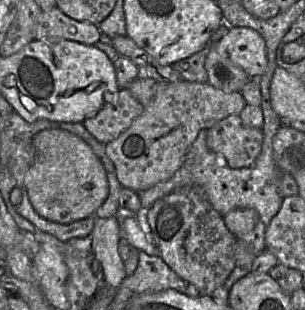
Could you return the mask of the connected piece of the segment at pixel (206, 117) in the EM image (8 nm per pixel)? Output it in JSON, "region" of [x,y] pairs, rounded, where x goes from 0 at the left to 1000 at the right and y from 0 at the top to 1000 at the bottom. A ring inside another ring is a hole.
{"region":[[[613,258],[525,265],[511,303],[472,345],[466,368],[384,448],[344,465],[348,497],[377,535],[390,587],[403,603],[456,623],[557,577],[607,519],[659,419],[679,419],[748,374],[784,371],[803,339],[803,319],[784,294],[738,297],[685,268]]]}

